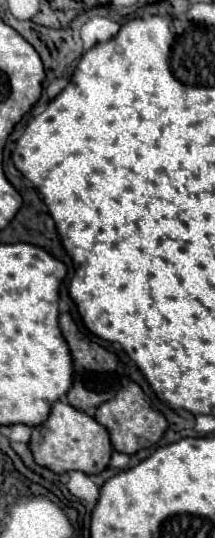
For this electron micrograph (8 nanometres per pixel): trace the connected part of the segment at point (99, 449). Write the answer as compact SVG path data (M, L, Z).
M55 402L49 418L33 428L29 450L35 458L35 462L43 468L49 468L51 472L63 474L71 470L79 470L85 474L99 474L107 468L107 462L111 458L111 442L107 430L95 422L95 418L87 416L81 410L75 410L67 402Z

